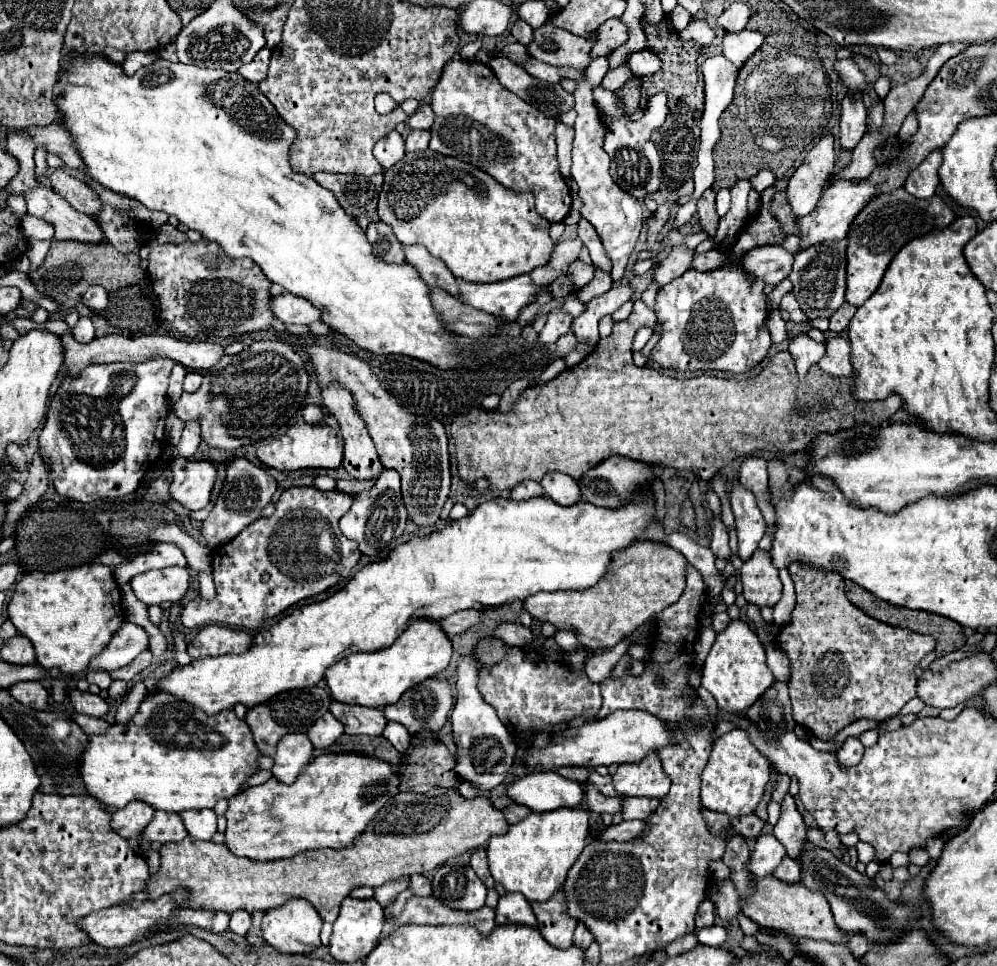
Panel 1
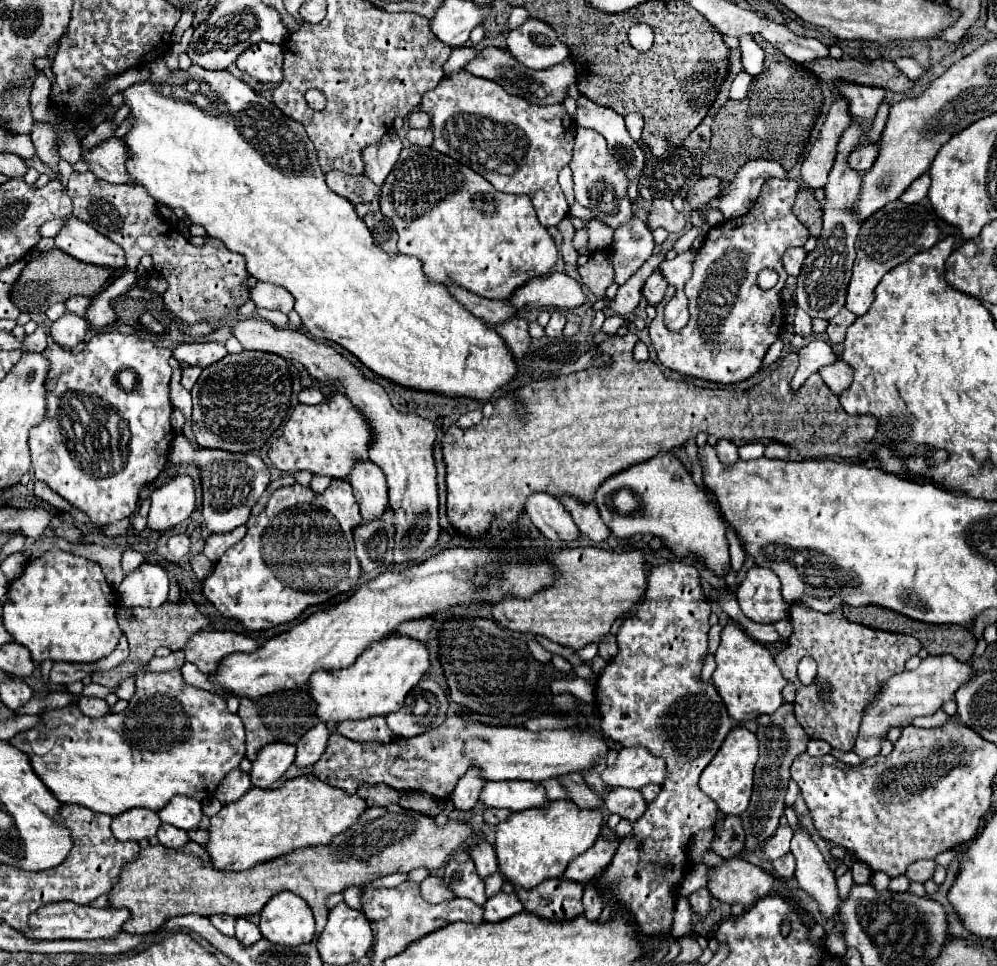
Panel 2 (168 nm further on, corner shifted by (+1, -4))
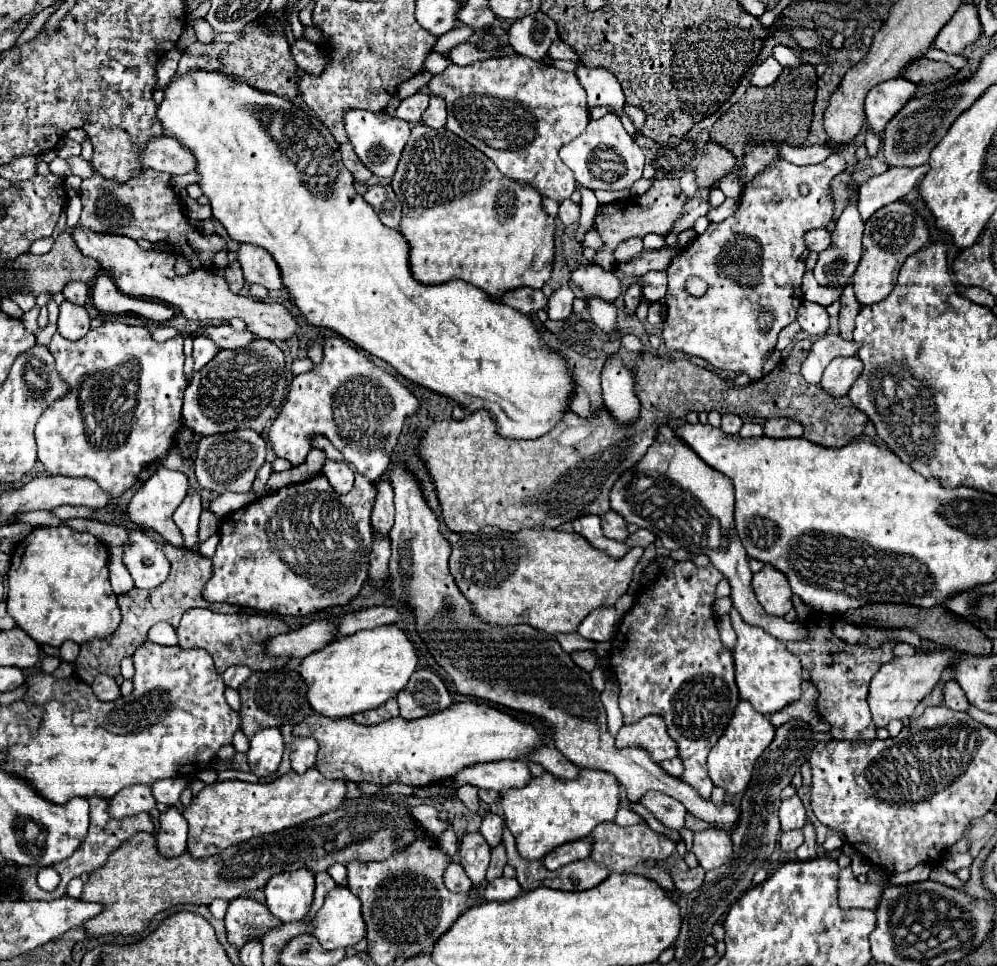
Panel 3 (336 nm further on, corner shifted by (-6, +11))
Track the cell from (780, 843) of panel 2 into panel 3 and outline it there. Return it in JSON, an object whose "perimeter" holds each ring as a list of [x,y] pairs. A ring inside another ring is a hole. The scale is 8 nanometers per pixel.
{"perimeter":[[[791,796],[781,802],[779,808],[779,818],[781,818],[781,830],[801,830],[805,824],[805,808],[799,800],[799,796]]]}

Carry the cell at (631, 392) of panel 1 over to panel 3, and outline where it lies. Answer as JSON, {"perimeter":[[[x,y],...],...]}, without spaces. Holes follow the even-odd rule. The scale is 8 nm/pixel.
{"perimeter":[[[795,342],[789,356],[767,376],[747,386],[731,386],[729,380],[721,380],[715,372],[695,366],[689,360],[673,362],[659,358],[657,354],[641,352],[637,364],[631,368],[635,394],[639,398],[641,410],[635,422],[617,424],[615,418],[607,412],[605,406],[599,412],[593,412],[589,418],[581,418],[579,414],[567,410],[557,426],[535,440],[519,440],[505,438],[497,432],[497,424],[489,410],[481,408],[463,420],[445,420],[433,424],[421,440],[419,454],[427,464],[437,496],[443,508],[443,518],[449,530],[453,532],[479,532],[485,526],[499,526],[507,532],[519,532],[523,528],[557,528],[569,524],[577,516],[585,514],[605,514],[609,510],[609,488],[613,482],[633,464],[641,460],[645,450],[655,442],[657,428],[669,424],[675,418],[685,418],[687,412],[707,412],[717,410],[721,414],[739,414],[751,420],[769,420],[769,418],[793,418],[803,424],[803,438],[809,442],[817,442],[821,446],[845,446],[853,442],[853,438],[865,432],[869,424],[869,416],[853,406],[849,396],[831,396],[819,388],[819,384],[805,384],[799,374],[801,368],[801,342]]]}

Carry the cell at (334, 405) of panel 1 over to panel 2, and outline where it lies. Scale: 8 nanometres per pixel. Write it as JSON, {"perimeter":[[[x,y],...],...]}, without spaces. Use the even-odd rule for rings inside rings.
{"perimeter":[[[358,463],[352,469],[350,475],[350,485],[354,489],[356,503],[360,505],[360,515],[362,521],[368,523],[382,515],[388,507],[388,487],[382,471],[374,467],[374,463]]]}

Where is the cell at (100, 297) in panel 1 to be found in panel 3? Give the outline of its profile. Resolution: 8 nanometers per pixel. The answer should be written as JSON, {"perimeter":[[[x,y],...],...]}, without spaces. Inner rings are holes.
{"perimeter":[[[69,282],[63,288],[63,294],[65,294],[65,300],[71,300],[75,304],[85,304],[87,302],[87,294],[89,294],[89,286],[81,284],[81,282]]]}

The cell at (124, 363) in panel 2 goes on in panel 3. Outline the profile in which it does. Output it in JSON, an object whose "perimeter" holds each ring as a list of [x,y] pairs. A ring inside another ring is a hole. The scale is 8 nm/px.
{"perimeter":[[[103,322],[77,342],[55,332],[49,352],[55,358],[59,378],[67,384],[67,392],[37,420],[35,440],[39,462],[51,476],[91,478],[109,494],[109,500],[121,500],[123,494],[137,484],[139,472],[171,448],[173,436],[181,428],[181,404],[187,388],[183,376],[183,336],[177,334],[173,340],[159,344],[151,338],[151,330],[145,326]]]}

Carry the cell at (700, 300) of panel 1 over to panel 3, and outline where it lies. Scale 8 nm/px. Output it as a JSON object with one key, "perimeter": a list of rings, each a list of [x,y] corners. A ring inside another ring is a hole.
{"perimeter":[[[831,154],[821,164],[813,166],[793,166],[785,160],[773,160],[761,174],[757,174],[743,188],[741,204],[737,212],[725,218],[719,224],[709,224],[705,234],[699,234],[685,250],[681,250],[671,266],[669,274],[669,290],[665,296],[665,320],[663,320],[663,342],[669,350],[679,350],[689,356],[697,356],[707,360],[711,366],[719,370],[745,372],[753,380],[761,378],[761,368],[765,356],[775,348],[777,334],[791,322],[795,322],[797,308],[803,302],[801,294],[801,278],[805,272],[805,262],[799,260],[805,252],[803,236],[813,228],[825,228],[833,218],[833,198],[829,196],[829,180],[845,170],[845,162]],[[807,184],[809,194],[803,196],[799,186]],[[697,276],[707,282],[707,292],[701,298],[695,298],[687,292],[687,278]],[[763,312],[773,314],[773,328],[761,330],[759,316]]]}

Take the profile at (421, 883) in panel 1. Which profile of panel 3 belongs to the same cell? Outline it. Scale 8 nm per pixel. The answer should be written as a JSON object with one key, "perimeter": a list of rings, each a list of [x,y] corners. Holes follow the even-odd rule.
{"perimeter":[[[449,864],[445,874],[443,874],[443,882],[451,892],[467,892],[473,888],[471,880],[467,878],[465,870],[461,868],[461,864]]]}

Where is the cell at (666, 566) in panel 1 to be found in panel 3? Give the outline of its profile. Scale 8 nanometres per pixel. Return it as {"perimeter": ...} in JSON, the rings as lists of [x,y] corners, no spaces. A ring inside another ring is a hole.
{"perimeter":[[[497,526],[483,528],[477,534],[461,534],[461,540],[453,544],[449,558],[449,570],[469,602],[473,602],[475,614],[493,624],[529,624],[549,634],[577,632],[577,626],[589,616],[591,610],[613,608],[615,602],[627,592],[633,570],[643,556],[643,548],[629,550],[623,558],[613,558],[603,550],[591,546],[583,536],[573,532],[559,532],[551,528],[525,528],[517,534],[505,532]]]}

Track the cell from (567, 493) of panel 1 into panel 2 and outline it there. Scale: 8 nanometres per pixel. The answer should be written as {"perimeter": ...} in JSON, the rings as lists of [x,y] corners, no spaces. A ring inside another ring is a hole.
{"perimeter":[[[562,497],[560,503],[566,507],[566,511],[572,515],[574,523],[578,523],[578,529],[582,535],[586,535],[590,541],[594,543],[602,543],[608,539],[610,535],[610,529],[606,527],[606,523],[600,519],[598,515],[598,509],[590,503],[590,505],[584,505],[584,503],[576,503],[574,499],[570,497]]]}

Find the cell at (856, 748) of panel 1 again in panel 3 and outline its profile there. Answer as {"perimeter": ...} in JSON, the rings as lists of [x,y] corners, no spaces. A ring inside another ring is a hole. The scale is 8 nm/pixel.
{"perimeter":[[[943,646],[933,652],[917,652],[913,656],[893,658],[891,662],[883,664],[869,684],[869,698],[867,698],[875,726],[885,728],[891,720],[909,718],[915,706],[933,692],[941,674],[951,666],[953,658],[955,658],[955,650],[949,646]]]}

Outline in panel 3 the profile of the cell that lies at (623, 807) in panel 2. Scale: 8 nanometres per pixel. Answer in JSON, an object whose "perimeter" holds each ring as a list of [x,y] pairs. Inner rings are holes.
{"perimeter":[[[651,790],[651,792],[645,792],[645,796],[639,798],[639,804],[645,806],[665,828],[669,828],[673,832],[685,828],[687,810],[681,802],[673,800],[671,796]]]}

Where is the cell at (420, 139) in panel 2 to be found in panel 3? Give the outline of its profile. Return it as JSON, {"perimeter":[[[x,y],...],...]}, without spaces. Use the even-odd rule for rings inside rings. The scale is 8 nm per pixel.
{"perimeter":[[[431,96],[431,102],[429,102],[429,108],[423,112],[423,118],[421,122],[431,126],[431,128],[443,128],[445,126],[445,100],[437,98],[437,96]]]}

